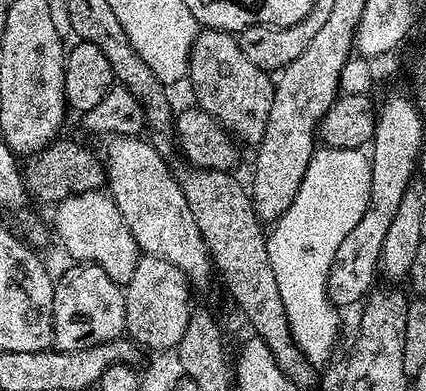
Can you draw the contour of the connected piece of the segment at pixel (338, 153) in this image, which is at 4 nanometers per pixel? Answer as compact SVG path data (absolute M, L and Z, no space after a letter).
M319 148L311 157L293 204L266 235L269 264L273 264L273 276L277 276L277 292L281 292L281 304L285 304L291 335L312 367L319 368L339 338L340 311L327 295L327 277L337 248L370 204L370 157L363 150Z

